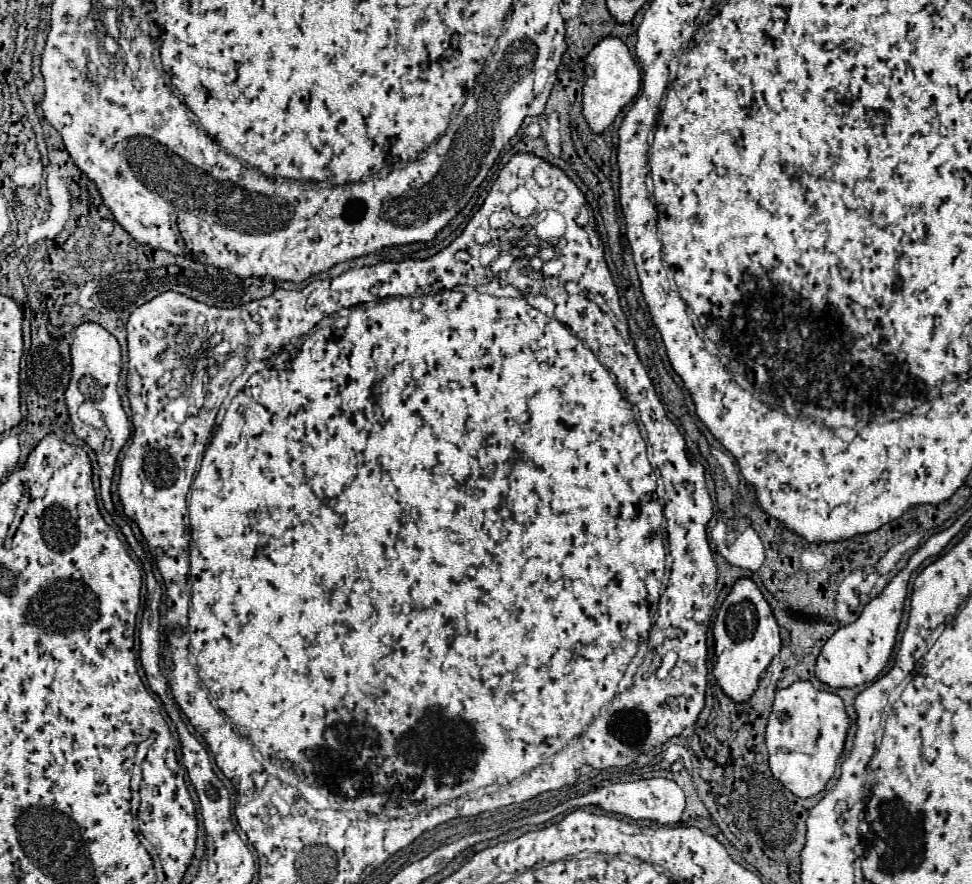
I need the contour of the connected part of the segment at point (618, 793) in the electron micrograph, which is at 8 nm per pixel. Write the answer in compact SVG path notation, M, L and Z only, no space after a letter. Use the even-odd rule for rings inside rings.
M668 778L620 782L620 784L610 784L596 790L594 806L600 806L606 812L622 814L634 820L656 820L660 824L676 824L684 812L684 792L674 780L668 780Z

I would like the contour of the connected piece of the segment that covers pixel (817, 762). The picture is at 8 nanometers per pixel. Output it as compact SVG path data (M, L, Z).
M800 680L776 692L766 728L766 746L772 774L796 796L810 798L824 790L834 776L836 762L844 750L850 718L838 694L816 690L812 682Z

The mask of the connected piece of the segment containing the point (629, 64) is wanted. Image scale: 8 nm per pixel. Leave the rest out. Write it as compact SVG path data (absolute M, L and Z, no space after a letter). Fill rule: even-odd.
M604 38L600 40L592 52L586 56L586 82L582 88L584 108L582 114L592 128L594 134L602 134L618 116L618 112L634 100L640 90L640 70L634 64L630 50L620 38Z

